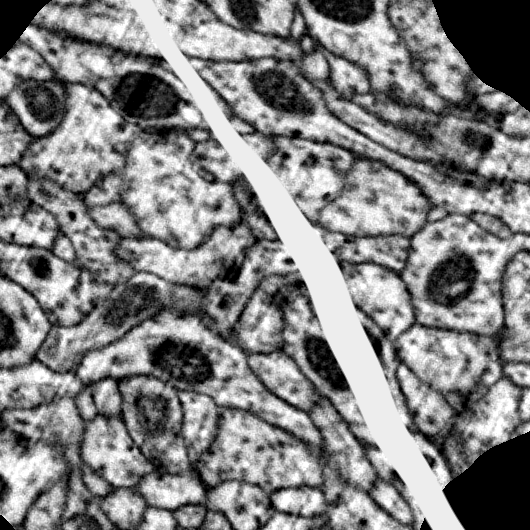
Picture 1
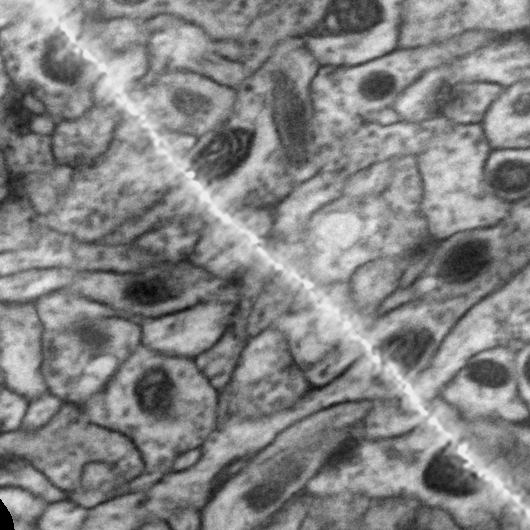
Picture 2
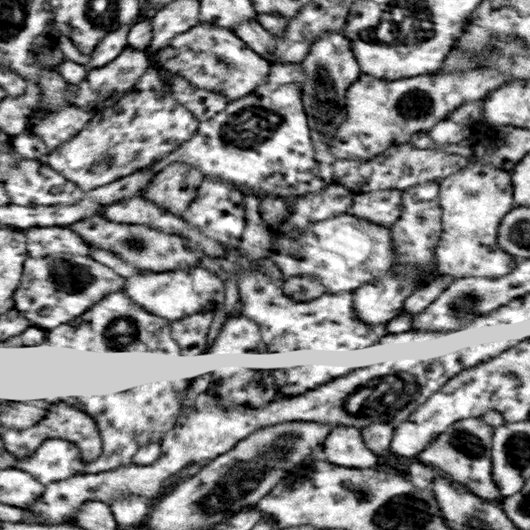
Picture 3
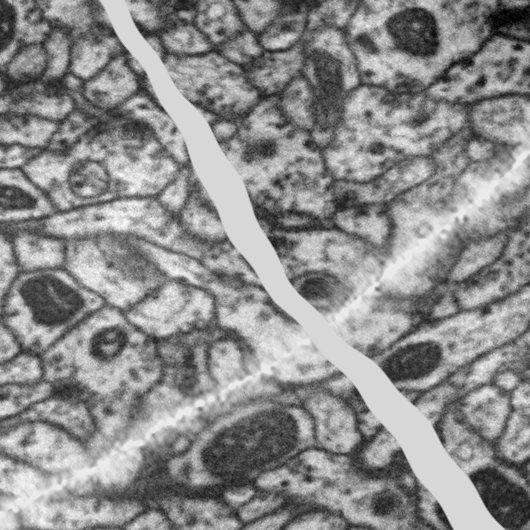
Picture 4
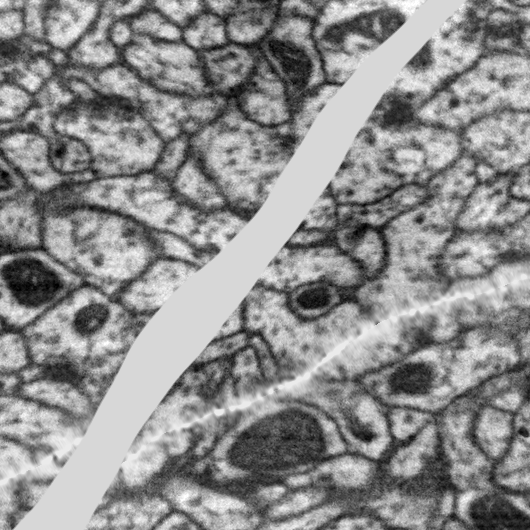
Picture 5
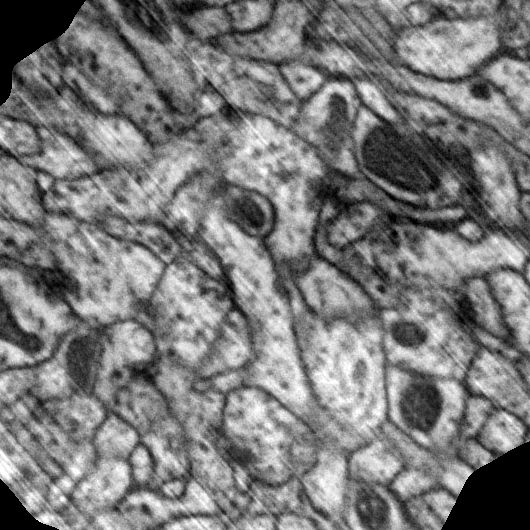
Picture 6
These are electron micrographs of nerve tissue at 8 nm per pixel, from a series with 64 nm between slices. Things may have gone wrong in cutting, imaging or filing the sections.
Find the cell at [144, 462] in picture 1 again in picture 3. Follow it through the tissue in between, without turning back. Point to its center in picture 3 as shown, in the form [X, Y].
[223, 3]

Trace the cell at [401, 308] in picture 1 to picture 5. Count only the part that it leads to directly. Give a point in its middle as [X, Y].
[165, 284]

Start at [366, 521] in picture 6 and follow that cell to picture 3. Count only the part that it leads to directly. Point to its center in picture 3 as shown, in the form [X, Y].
[31, 185]

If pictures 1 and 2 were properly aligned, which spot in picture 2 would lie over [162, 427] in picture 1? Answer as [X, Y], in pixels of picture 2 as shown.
[178, 107]

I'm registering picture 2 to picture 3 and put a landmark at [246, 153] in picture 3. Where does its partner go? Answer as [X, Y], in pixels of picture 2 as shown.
[224, 178]

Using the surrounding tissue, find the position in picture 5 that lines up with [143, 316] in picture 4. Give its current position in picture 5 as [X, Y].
[126, 293]

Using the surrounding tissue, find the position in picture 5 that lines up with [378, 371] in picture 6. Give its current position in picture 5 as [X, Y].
[82, 272]

